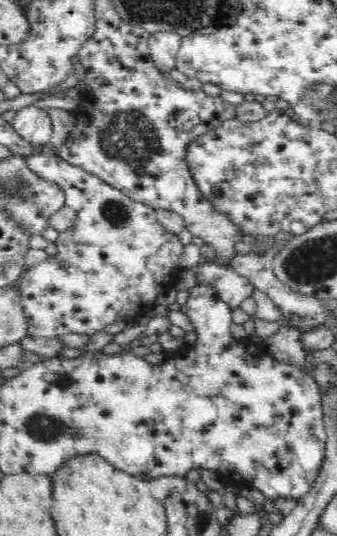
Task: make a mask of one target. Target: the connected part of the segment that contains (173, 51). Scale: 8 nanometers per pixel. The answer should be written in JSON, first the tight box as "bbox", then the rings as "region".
{"bbox":[149,33,181,79],"region":[[[154,33],[149,40],[149,54],[154,64],[154,69],[162,76],[168,75],[167,79],[171,79],[170,73],[174,71],[177,63],[177,51],[181,43],[180,36],[176,33]]]}

